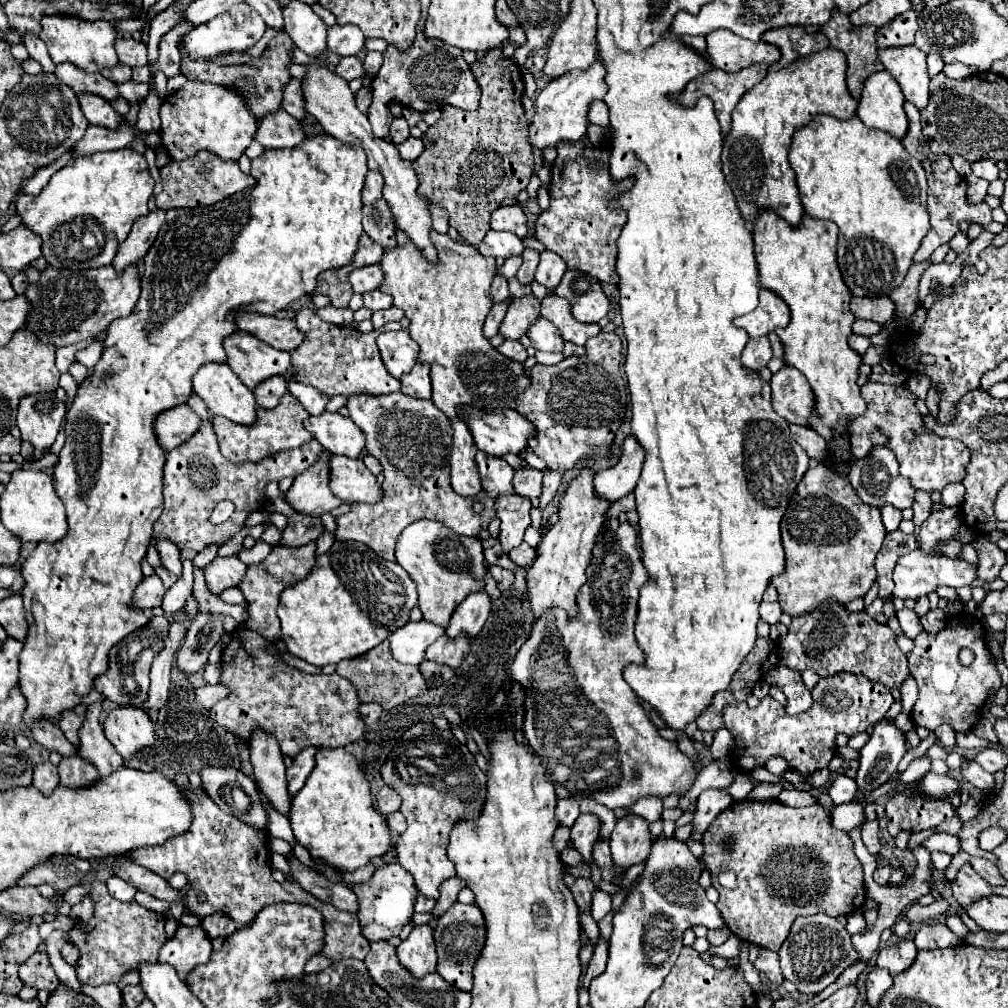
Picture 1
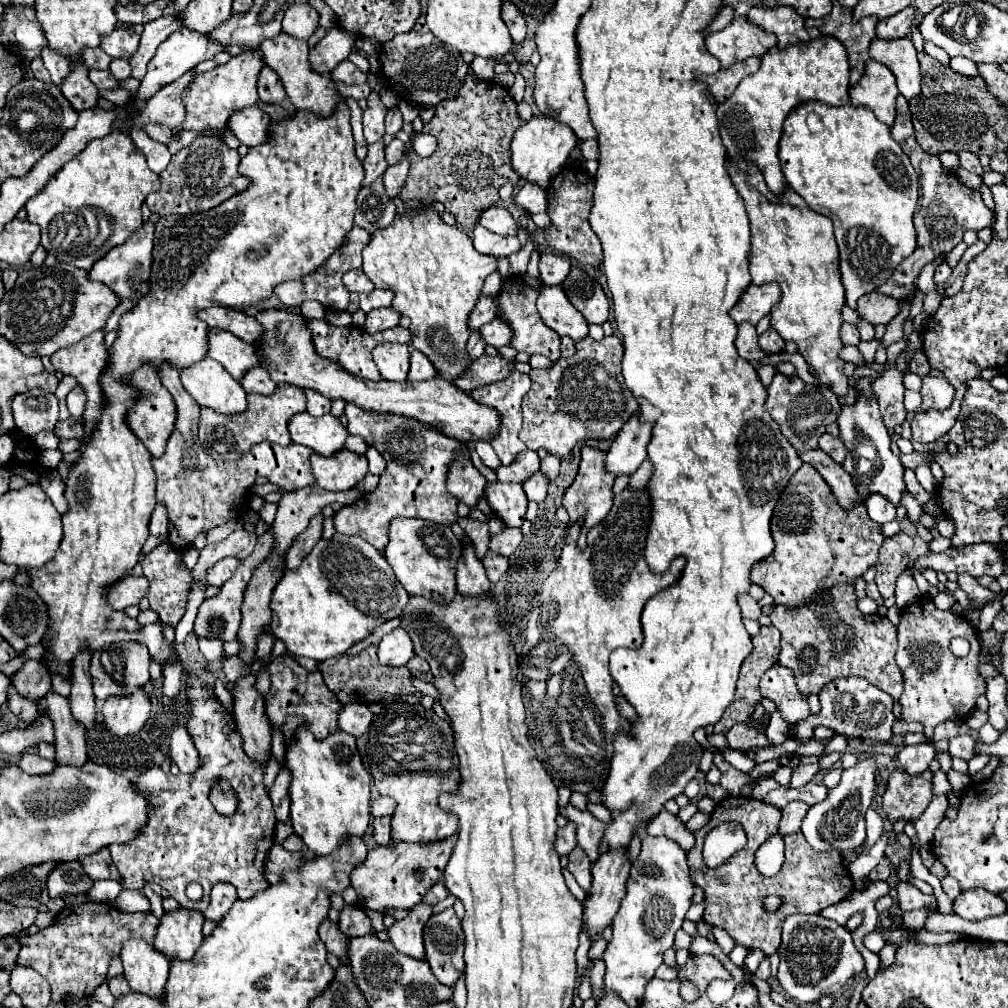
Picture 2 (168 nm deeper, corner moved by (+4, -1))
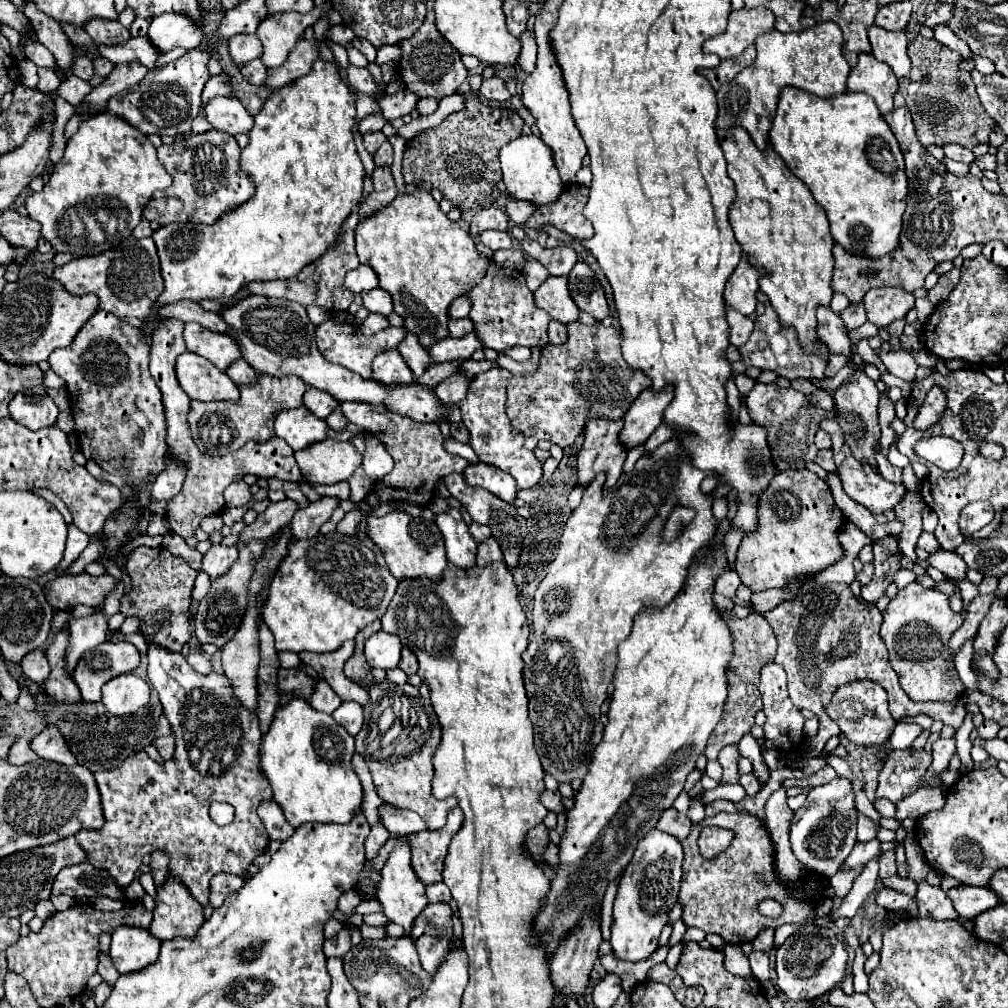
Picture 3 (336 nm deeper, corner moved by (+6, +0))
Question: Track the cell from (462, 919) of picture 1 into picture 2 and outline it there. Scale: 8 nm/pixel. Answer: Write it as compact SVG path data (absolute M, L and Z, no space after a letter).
M454 908L430 916L424 926L424 948L434 976L442 984L454 986L464 972L464 934Z

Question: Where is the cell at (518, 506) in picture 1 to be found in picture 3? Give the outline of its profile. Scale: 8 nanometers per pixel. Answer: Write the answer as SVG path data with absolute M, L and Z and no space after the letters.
M470 463L464 471L464 477L468 485L478 485L482 489L488 489L502 501L508 501L508 503L516 501L516 493L518 493L516 481L504 471L498 471L496 467L490 467L486 463L478 463L478 465Z

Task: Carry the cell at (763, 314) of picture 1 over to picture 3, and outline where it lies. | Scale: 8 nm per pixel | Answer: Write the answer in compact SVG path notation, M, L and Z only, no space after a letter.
M742 257L736 271L730 275L730 279L726 283L726 291L724 291L726 305L730 305L732 309L736 309L742 315L756 313L756 293L760 291L758 289L760 275L762 273L758 273L758 269L750 267L746 257Z

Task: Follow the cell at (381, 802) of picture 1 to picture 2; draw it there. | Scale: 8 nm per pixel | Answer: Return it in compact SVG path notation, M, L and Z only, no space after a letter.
M378 798L374 804L372 804L372 816L374 818L382 818L382 816L394 816L394 810L396 810L396 802L394 798Z

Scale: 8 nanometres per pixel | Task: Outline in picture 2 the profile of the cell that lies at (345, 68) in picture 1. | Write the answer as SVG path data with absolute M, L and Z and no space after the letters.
M342 60L334 70L332 70L332 80L340 80L344 84L364 84L366 74L358 70L350 60Z

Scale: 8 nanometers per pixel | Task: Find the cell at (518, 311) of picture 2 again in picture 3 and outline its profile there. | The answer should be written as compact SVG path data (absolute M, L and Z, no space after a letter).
M490 263L486 277L474 289L468 291L472 299L470 317L476 323L478 337L484 347L492 347L498 353L516 345L522 347L538 347L540 351L548 345L548 323L550 315L538 309L532 301L532 291L526 285L524 273L518 269L506 269L496 263Z

